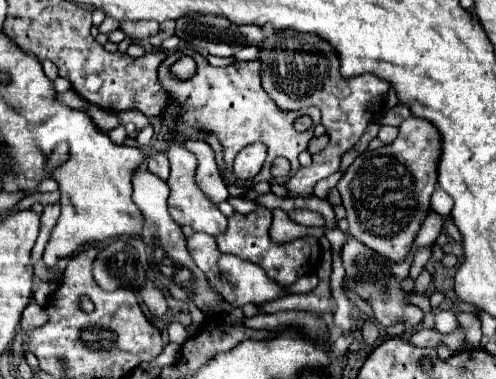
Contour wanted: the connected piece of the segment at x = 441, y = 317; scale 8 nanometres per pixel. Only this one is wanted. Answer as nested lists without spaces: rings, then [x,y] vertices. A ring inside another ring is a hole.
[[[438,312],[436,314],[436,318],[434,318],[434,328],[438,330],[438,332],[444,332],[444,334],[448,334],[448,332],[452,332],[452,330],[456,330],[458,328],[458,320],[456,320],[456,314],[454,312]]]

